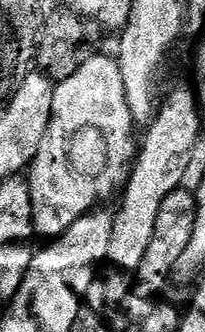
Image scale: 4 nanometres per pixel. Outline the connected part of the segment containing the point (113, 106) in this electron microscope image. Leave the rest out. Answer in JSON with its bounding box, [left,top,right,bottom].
[27,55,139,239]

